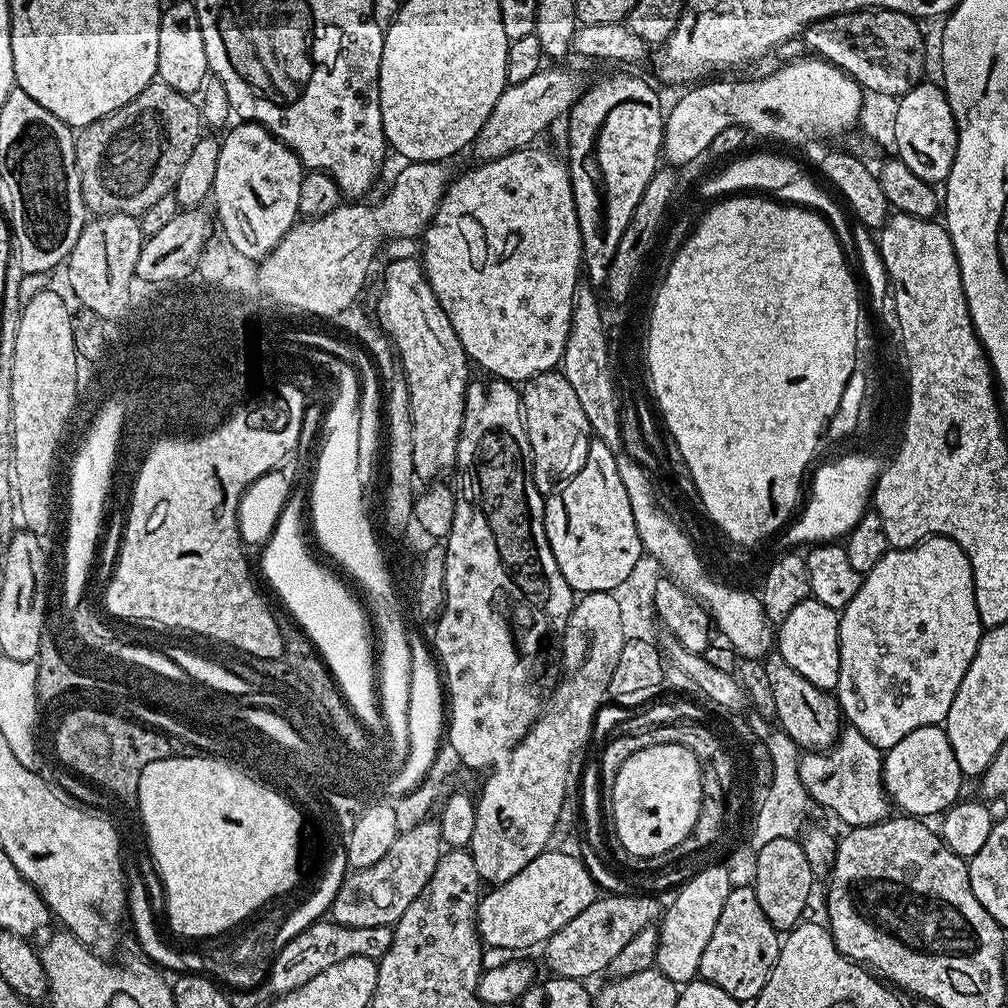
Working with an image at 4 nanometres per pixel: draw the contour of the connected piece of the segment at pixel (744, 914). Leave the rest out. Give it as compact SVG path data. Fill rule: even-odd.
M733 887L722 906L722 914L718 914L718 926L714 926L714 934L710 934L706 950L702 950L699 979L709 980L735 1000L751 1002L762 986L766 986L766 978L772 973L781 943L777 929L773 928L766 914L762 914L762 906L758 906L755 887Z

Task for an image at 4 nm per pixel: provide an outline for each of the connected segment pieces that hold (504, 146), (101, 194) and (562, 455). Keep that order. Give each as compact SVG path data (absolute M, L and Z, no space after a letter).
M550 66L539 70L526 82L511 84L505 88L498 98L494 110L490 110L490 118L482 126L480 135L474 141L476 160L497 160L511 152L519 152L521 148L535 145L536 140L556 119L567 117L569 110L576 105L585 81L580 81L576 72L567 72L564 66Z
M158 78L153 80L146 90L142 90L142 94L138 94L138 98L126 106L79 129L76 136L76 165L85 209L92 214L117 212L141 217L154 202L175 189L178 174L182 174L182 165L186 163L186 158L190 158L190 150L194 150L201 135L201 109L197 101L166 86Z
M560 370L543 372L527 381L522 388L522 403L532 481L542 494L548 494L582 470L594 435L573 387Z

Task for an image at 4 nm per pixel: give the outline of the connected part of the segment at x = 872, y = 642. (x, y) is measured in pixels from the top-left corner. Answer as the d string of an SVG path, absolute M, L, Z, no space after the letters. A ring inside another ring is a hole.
M932 536L920 541L914 547L888 549L884 557L874 565L874 570L863 573L858 594L854 594L854 598L850 598L850 602L839 613L839 617L840 669L838 670L838 686L834 690L834 695L843 719L881 750L895 749L896 744L902 742L902 738L906 738L906 734L910 734L914 730L919 728L927 730L933 726L943 725L950 714L950 702L954 702L954 694L958 694L958 686L962 686L962 678L966 678L966 670L978 650L982 635L972 567L964 548L947 536Z

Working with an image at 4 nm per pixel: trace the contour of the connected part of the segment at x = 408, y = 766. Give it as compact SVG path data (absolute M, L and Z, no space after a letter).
M408 650L410 657L410 702L409 702L409 754L402 768L394 773L387 781L387 791L393 792L393 797L399 798L416 791L425 779L430 776L432 763L436 760L436 751L442 748L442 738L446 732L446 726L438 726L438 720L446 720L446 712L442 707L442 688L439 683L432 684L432 664L434 668L434 656L431 651L425 650L422 654L414 654L414 650Z

